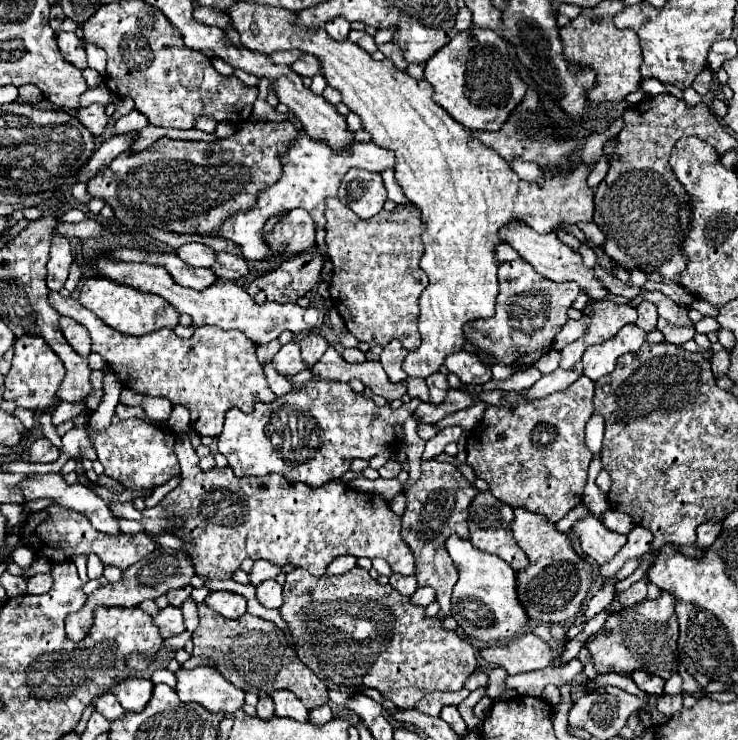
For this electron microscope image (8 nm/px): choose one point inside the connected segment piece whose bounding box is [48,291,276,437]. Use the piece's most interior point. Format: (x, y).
(215, 370)

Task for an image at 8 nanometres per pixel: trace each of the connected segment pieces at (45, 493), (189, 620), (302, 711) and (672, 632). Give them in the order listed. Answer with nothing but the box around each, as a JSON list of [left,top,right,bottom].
[[20,473,120,533],[182,599,198,631],[272,691,310,721],[586,591,678,679]]

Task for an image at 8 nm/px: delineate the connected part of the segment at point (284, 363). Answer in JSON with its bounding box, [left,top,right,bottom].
[272,343,306,377]

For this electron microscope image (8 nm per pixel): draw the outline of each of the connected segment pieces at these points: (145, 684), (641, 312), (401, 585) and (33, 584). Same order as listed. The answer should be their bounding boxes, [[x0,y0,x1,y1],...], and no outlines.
[[112,677,154,713],[636,301,658,333],[390,573,418,597],[27,572,53,595]]

